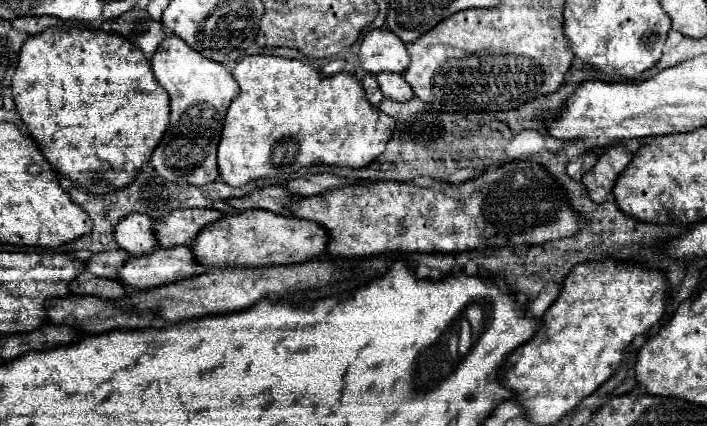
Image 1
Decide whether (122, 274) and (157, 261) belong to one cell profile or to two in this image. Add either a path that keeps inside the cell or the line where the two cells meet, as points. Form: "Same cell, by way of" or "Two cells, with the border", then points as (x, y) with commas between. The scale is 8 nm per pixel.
Same cell, by way of (144, 273)

